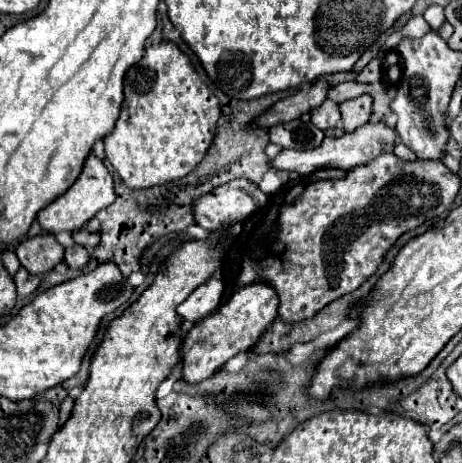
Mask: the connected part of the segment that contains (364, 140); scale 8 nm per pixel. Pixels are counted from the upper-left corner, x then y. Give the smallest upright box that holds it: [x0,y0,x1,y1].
[270,124,396,176]

